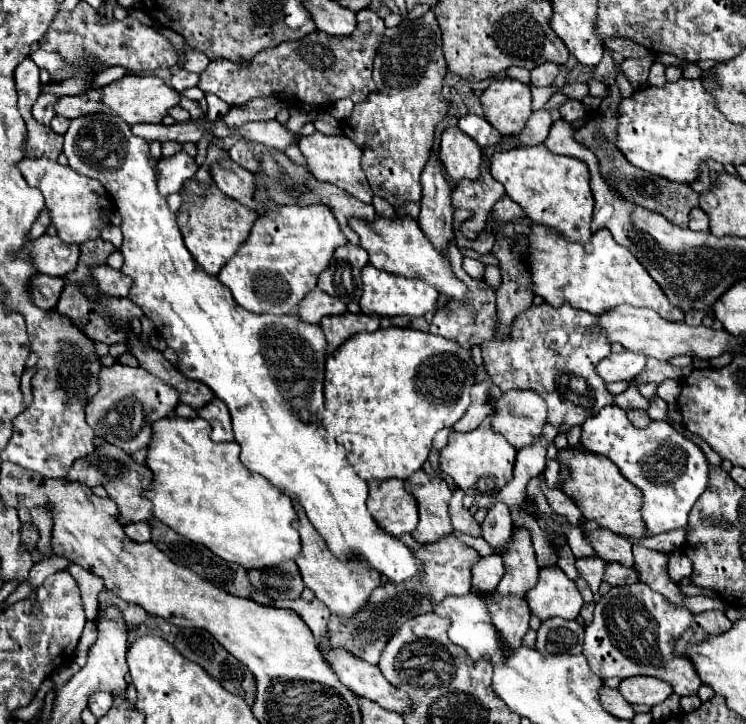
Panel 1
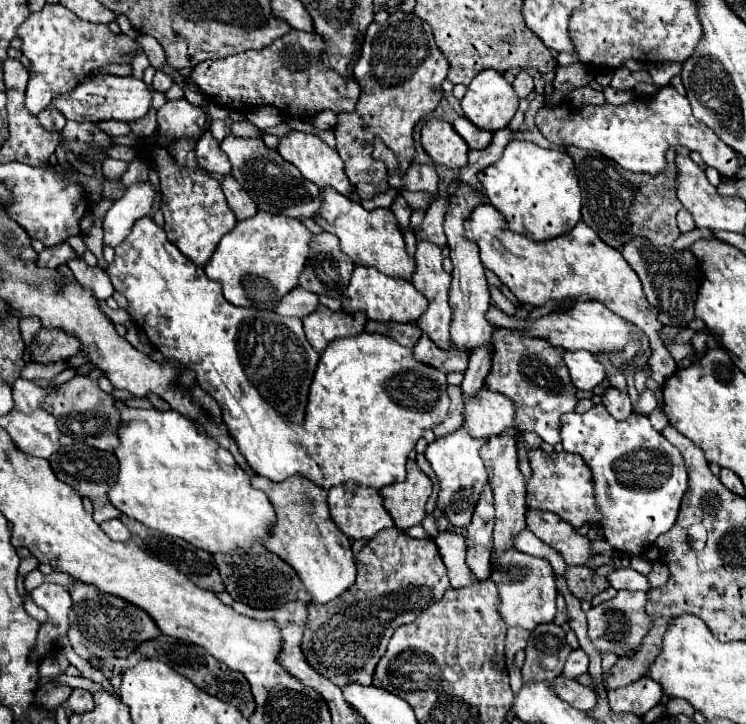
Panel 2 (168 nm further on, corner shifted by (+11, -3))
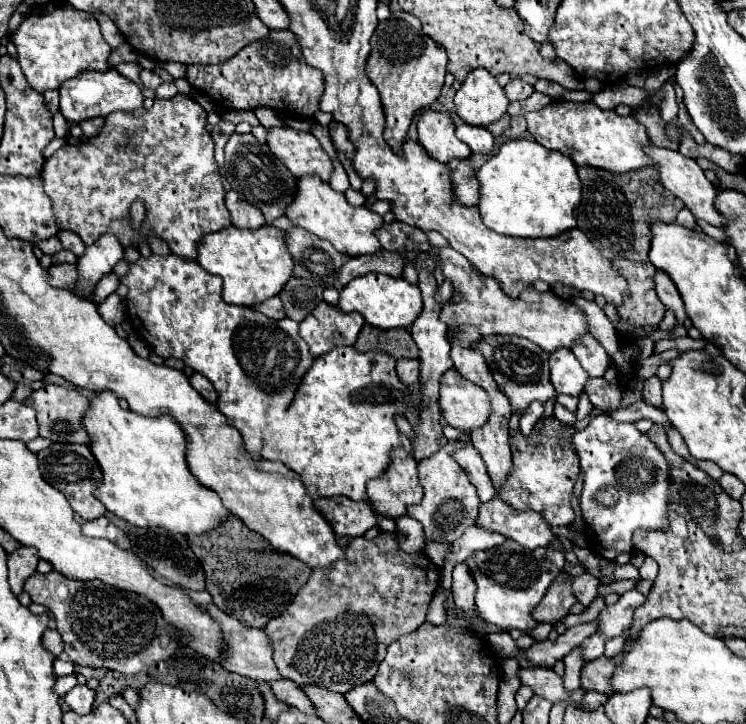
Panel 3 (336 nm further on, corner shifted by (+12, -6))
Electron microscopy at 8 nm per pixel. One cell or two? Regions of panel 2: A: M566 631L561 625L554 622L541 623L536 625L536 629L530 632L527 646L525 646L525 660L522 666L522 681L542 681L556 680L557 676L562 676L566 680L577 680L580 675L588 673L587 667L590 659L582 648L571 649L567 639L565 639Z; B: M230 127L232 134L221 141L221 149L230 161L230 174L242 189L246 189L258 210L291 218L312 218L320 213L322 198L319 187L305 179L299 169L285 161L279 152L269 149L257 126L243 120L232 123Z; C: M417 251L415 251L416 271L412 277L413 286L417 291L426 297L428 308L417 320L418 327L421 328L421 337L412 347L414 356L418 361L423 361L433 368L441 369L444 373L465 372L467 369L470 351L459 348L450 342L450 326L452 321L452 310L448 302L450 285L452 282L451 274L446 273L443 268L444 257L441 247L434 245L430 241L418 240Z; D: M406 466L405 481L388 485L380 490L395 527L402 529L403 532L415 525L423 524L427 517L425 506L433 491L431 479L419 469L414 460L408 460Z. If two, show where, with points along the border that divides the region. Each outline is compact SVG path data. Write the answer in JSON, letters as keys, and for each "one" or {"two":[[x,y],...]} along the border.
{"A":{"two":[[574,650],[568,655],[559,673],[560,675]]},"B":{"two":[[232,134],[247,136],[262,138]]},"C":{"two":[[422,333],[424,332],[443,348],[447,348],[450,342]]},"D":"one"}

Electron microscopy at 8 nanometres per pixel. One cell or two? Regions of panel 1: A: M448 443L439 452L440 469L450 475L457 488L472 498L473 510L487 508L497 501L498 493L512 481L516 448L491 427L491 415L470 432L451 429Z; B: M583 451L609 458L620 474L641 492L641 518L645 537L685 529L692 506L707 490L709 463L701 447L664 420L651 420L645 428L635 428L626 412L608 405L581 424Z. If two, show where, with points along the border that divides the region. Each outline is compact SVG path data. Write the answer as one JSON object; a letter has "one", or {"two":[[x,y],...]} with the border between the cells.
{"A":"one","B":"one"}

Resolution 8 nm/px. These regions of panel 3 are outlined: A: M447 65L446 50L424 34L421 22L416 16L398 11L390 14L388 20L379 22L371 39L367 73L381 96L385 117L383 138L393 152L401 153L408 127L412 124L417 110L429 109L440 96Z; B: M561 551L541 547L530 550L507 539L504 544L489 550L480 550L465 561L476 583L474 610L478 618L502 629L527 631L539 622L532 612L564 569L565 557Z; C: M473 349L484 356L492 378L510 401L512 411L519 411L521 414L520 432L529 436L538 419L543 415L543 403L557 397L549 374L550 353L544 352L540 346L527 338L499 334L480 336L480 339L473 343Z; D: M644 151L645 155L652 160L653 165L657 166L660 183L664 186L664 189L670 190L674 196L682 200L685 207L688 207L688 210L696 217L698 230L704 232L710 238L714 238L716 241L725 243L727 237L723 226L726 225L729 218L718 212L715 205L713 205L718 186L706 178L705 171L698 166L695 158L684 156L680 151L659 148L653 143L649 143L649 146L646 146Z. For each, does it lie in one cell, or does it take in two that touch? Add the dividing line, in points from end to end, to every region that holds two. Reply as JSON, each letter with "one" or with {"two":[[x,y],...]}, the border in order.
{"A":"one","B":"one","C":{"two":[[542,403],[537,399],[533,400],[521,415]]},"D":{"two":[[697,219],[702,219],[722,227]]}}

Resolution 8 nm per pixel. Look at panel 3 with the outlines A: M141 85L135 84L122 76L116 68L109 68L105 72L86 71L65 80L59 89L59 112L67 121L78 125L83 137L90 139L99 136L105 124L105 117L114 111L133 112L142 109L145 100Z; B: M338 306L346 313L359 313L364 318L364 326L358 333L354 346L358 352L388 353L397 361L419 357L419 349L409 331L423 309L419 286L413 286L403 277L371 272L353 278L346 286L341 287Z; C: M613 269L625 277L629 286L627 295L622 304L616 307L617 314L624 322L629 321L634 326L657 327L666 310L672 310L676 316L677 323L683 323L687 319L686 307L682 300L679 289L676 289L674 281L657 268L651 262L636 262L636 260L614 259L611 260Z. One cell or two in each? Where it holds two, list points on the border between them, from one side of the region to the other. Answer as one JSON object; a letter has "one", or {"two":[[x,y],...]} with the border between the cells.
{"A":{"two":[[104,117],[95,116],[83,119],[78,124]]},"B":{"two":[[365,323],[381,329],[389,329],[391,327],[408,329]]},"C":{"two":[[657,270],[654,275],[655,291],[657,297],[667,308]]}}

